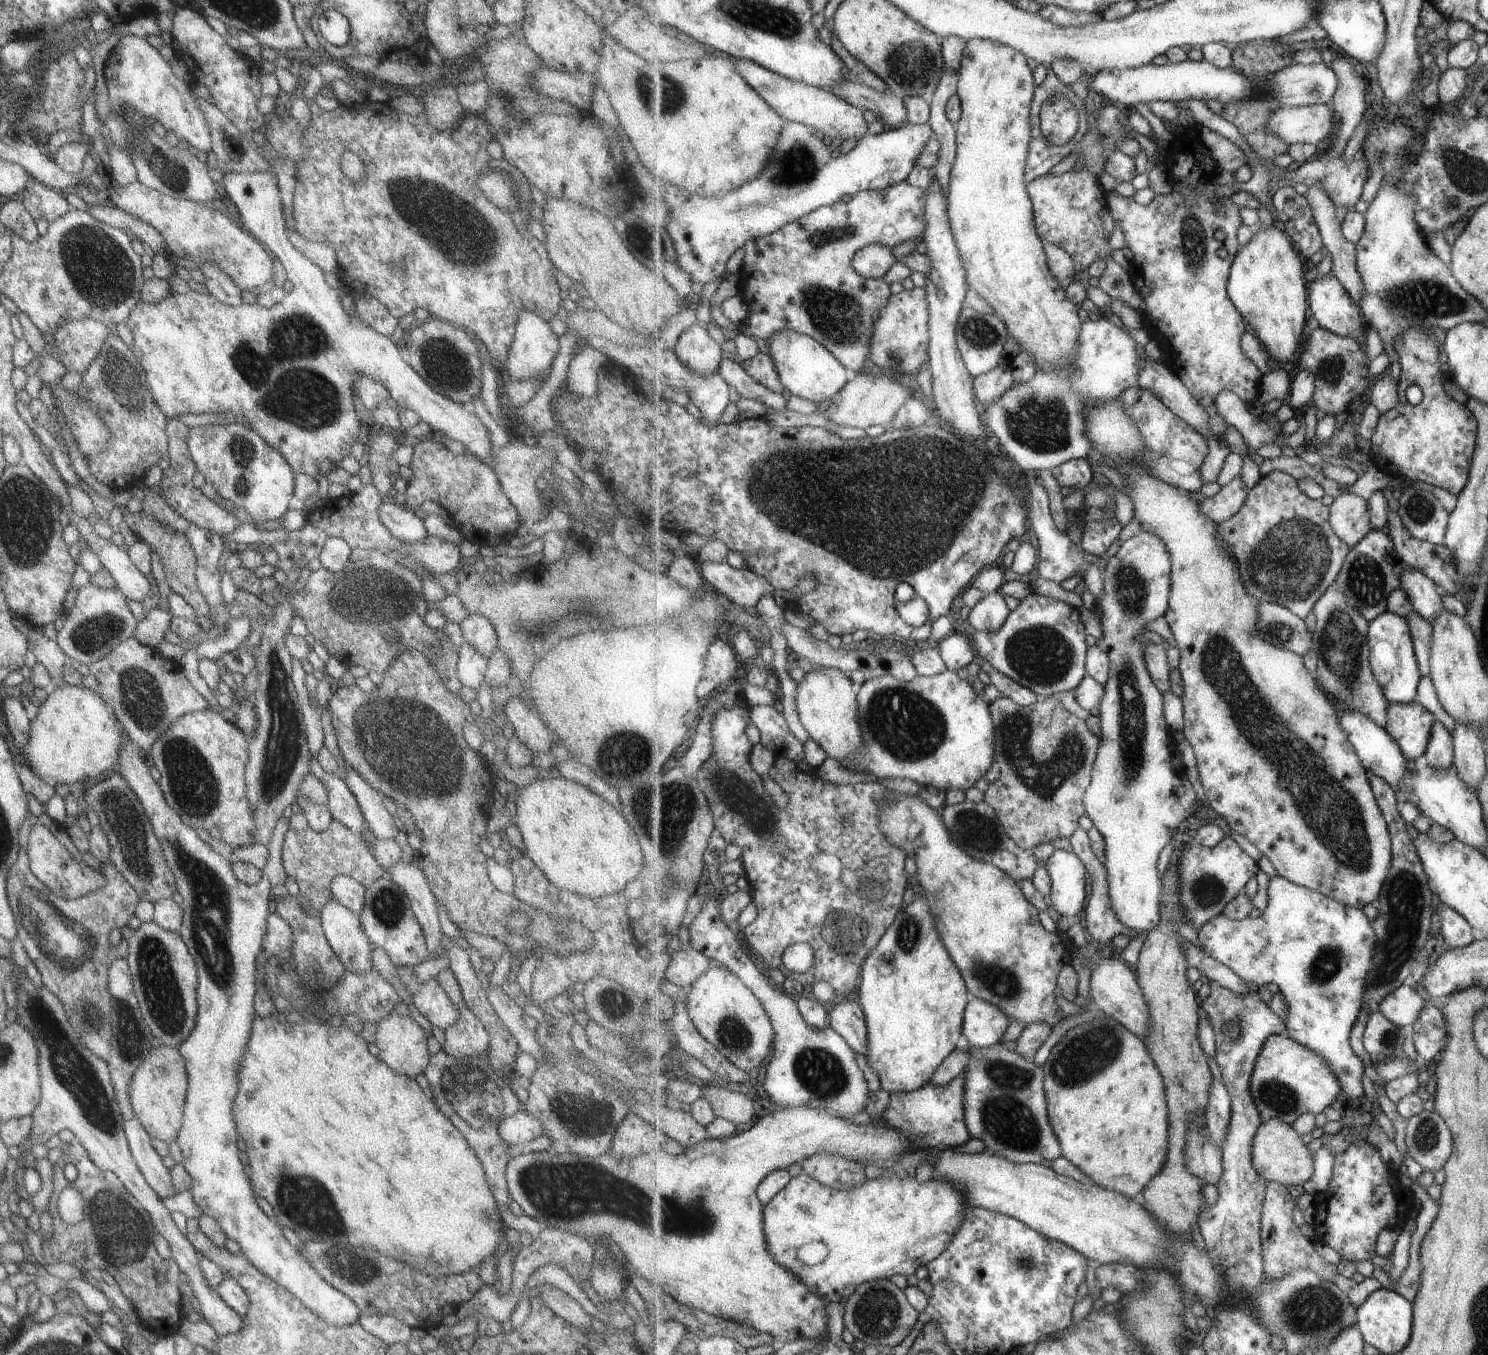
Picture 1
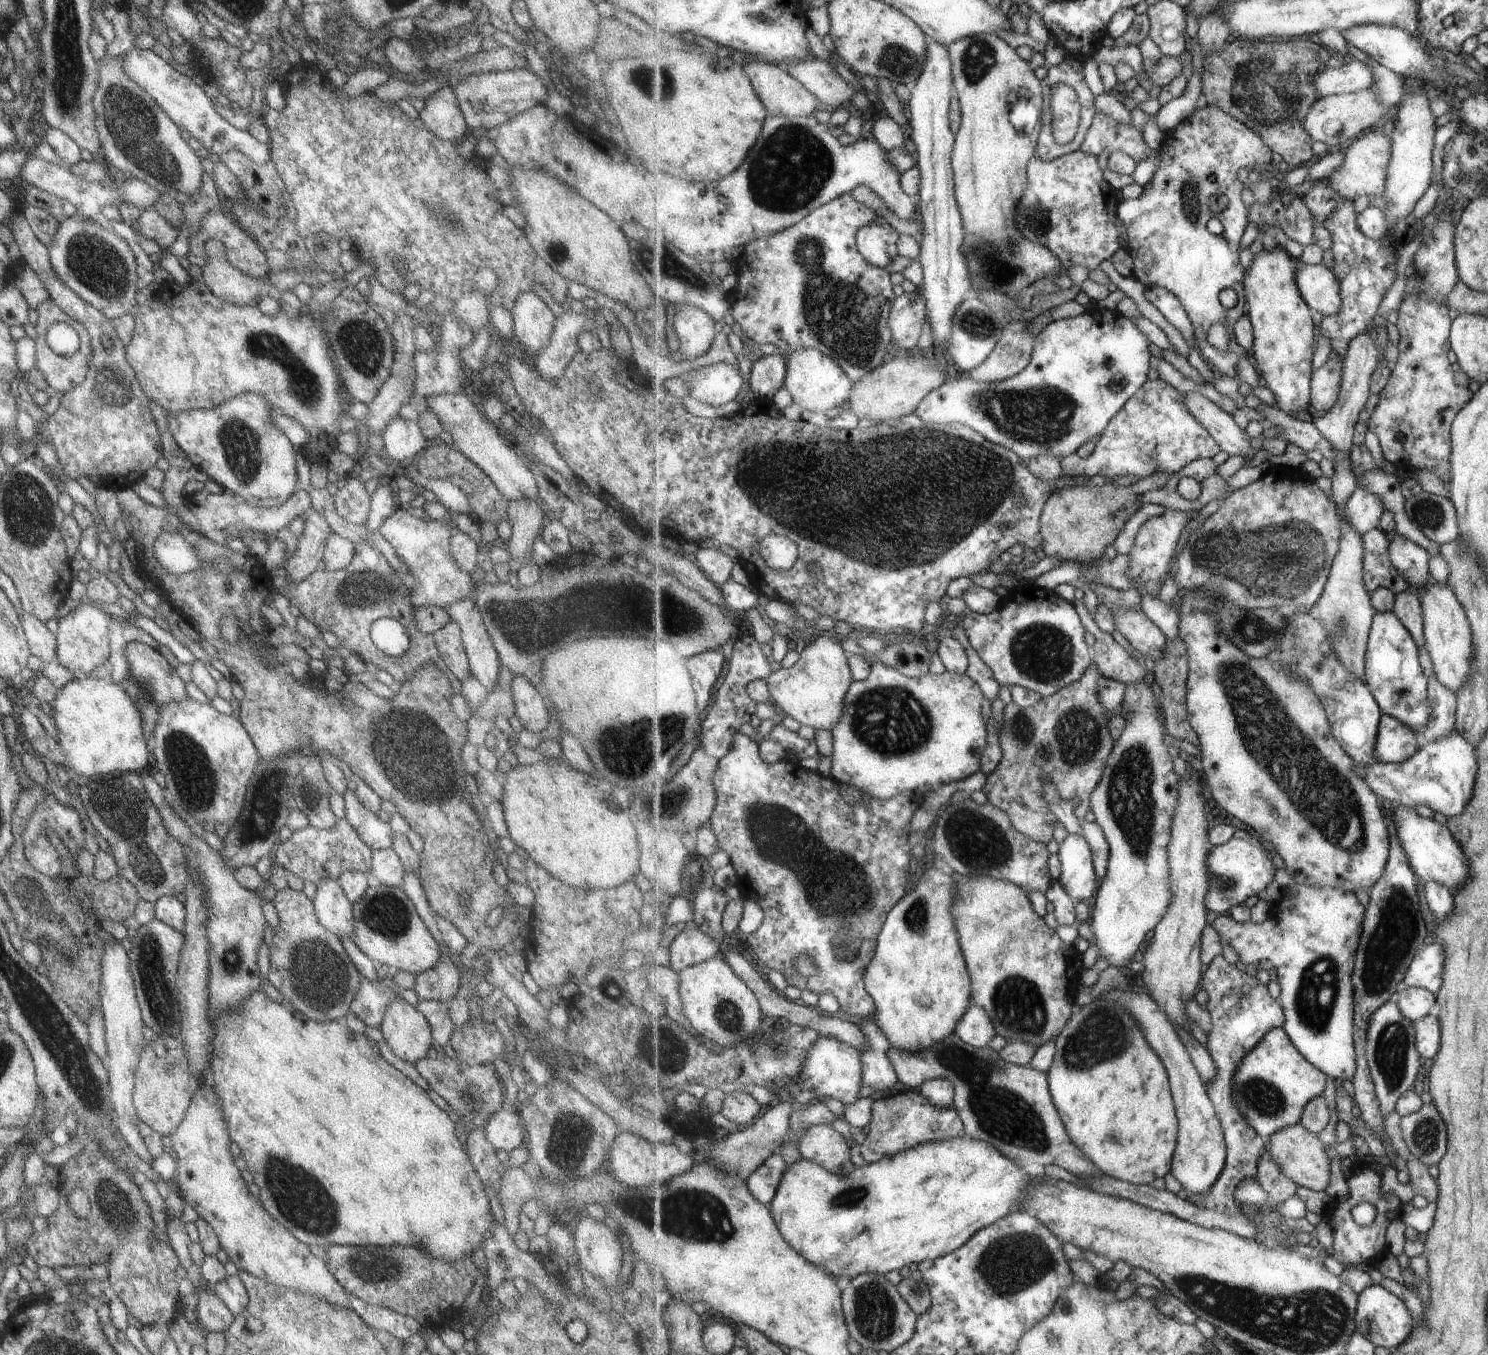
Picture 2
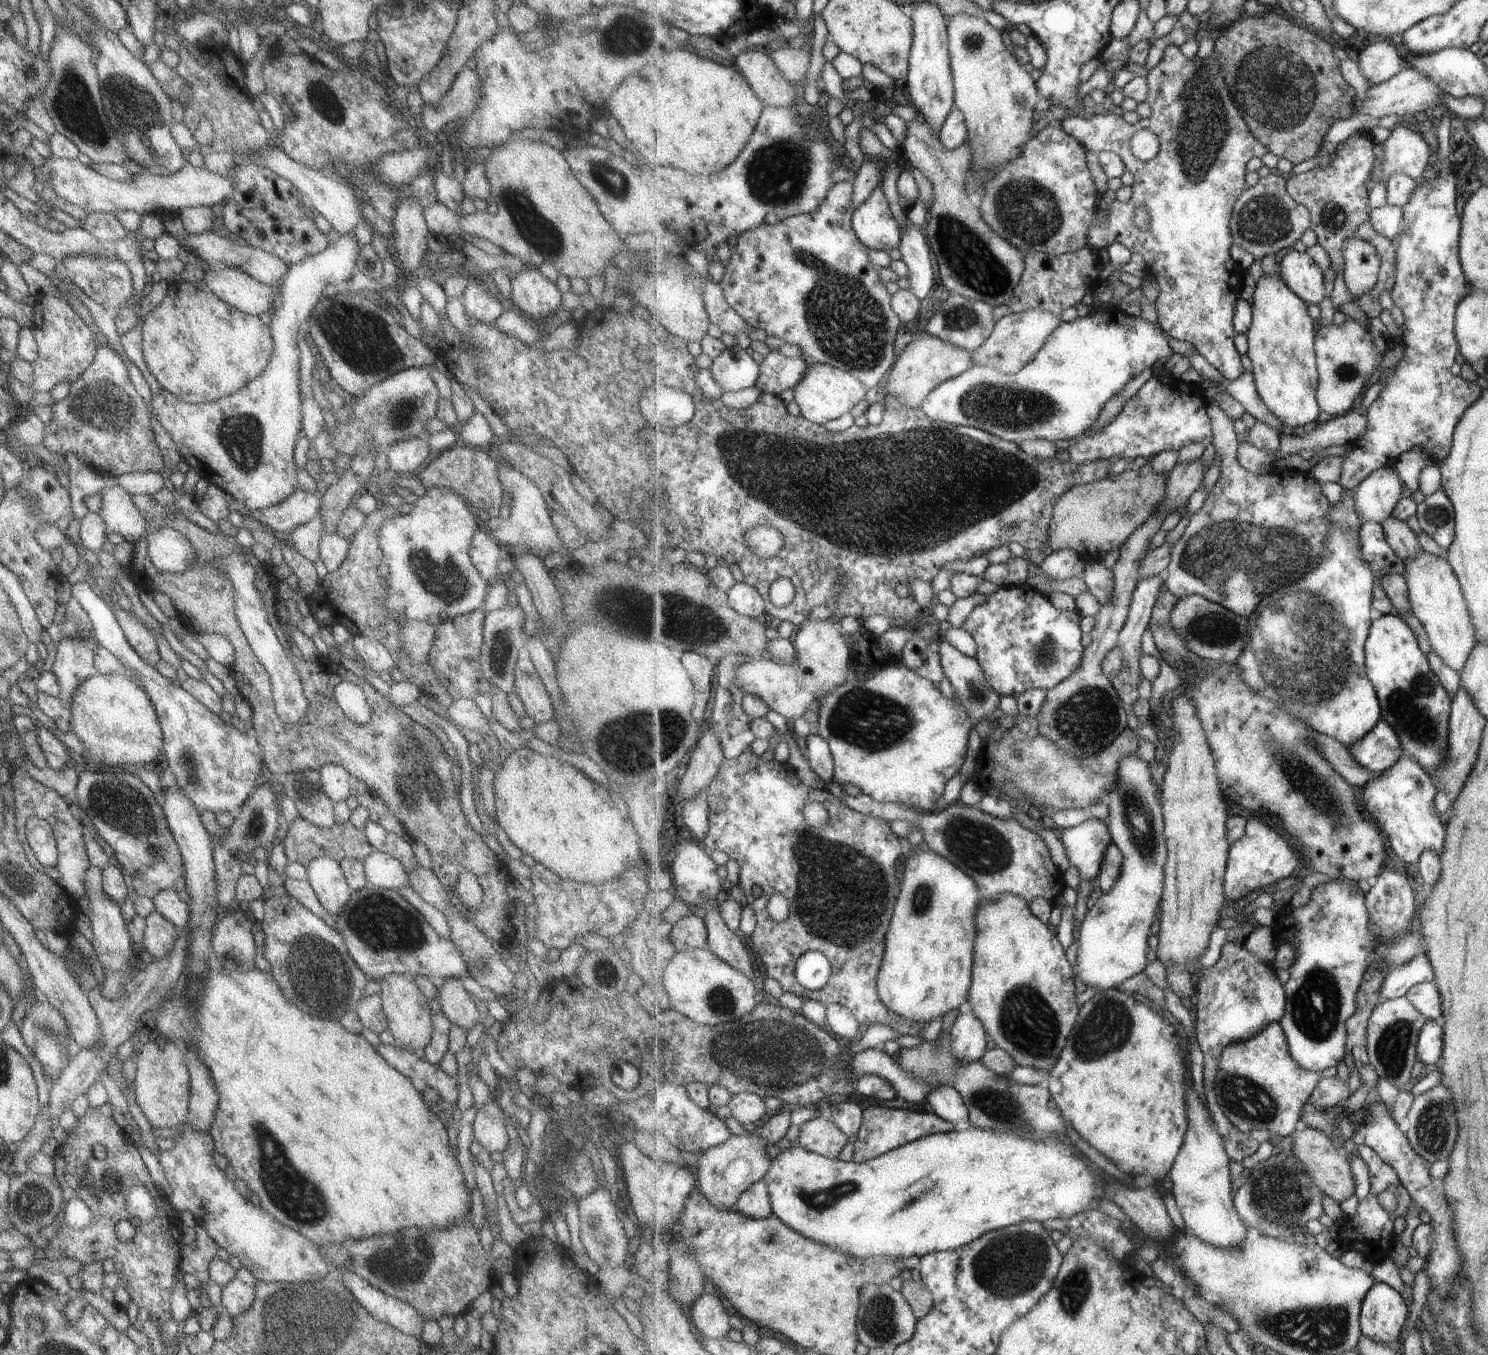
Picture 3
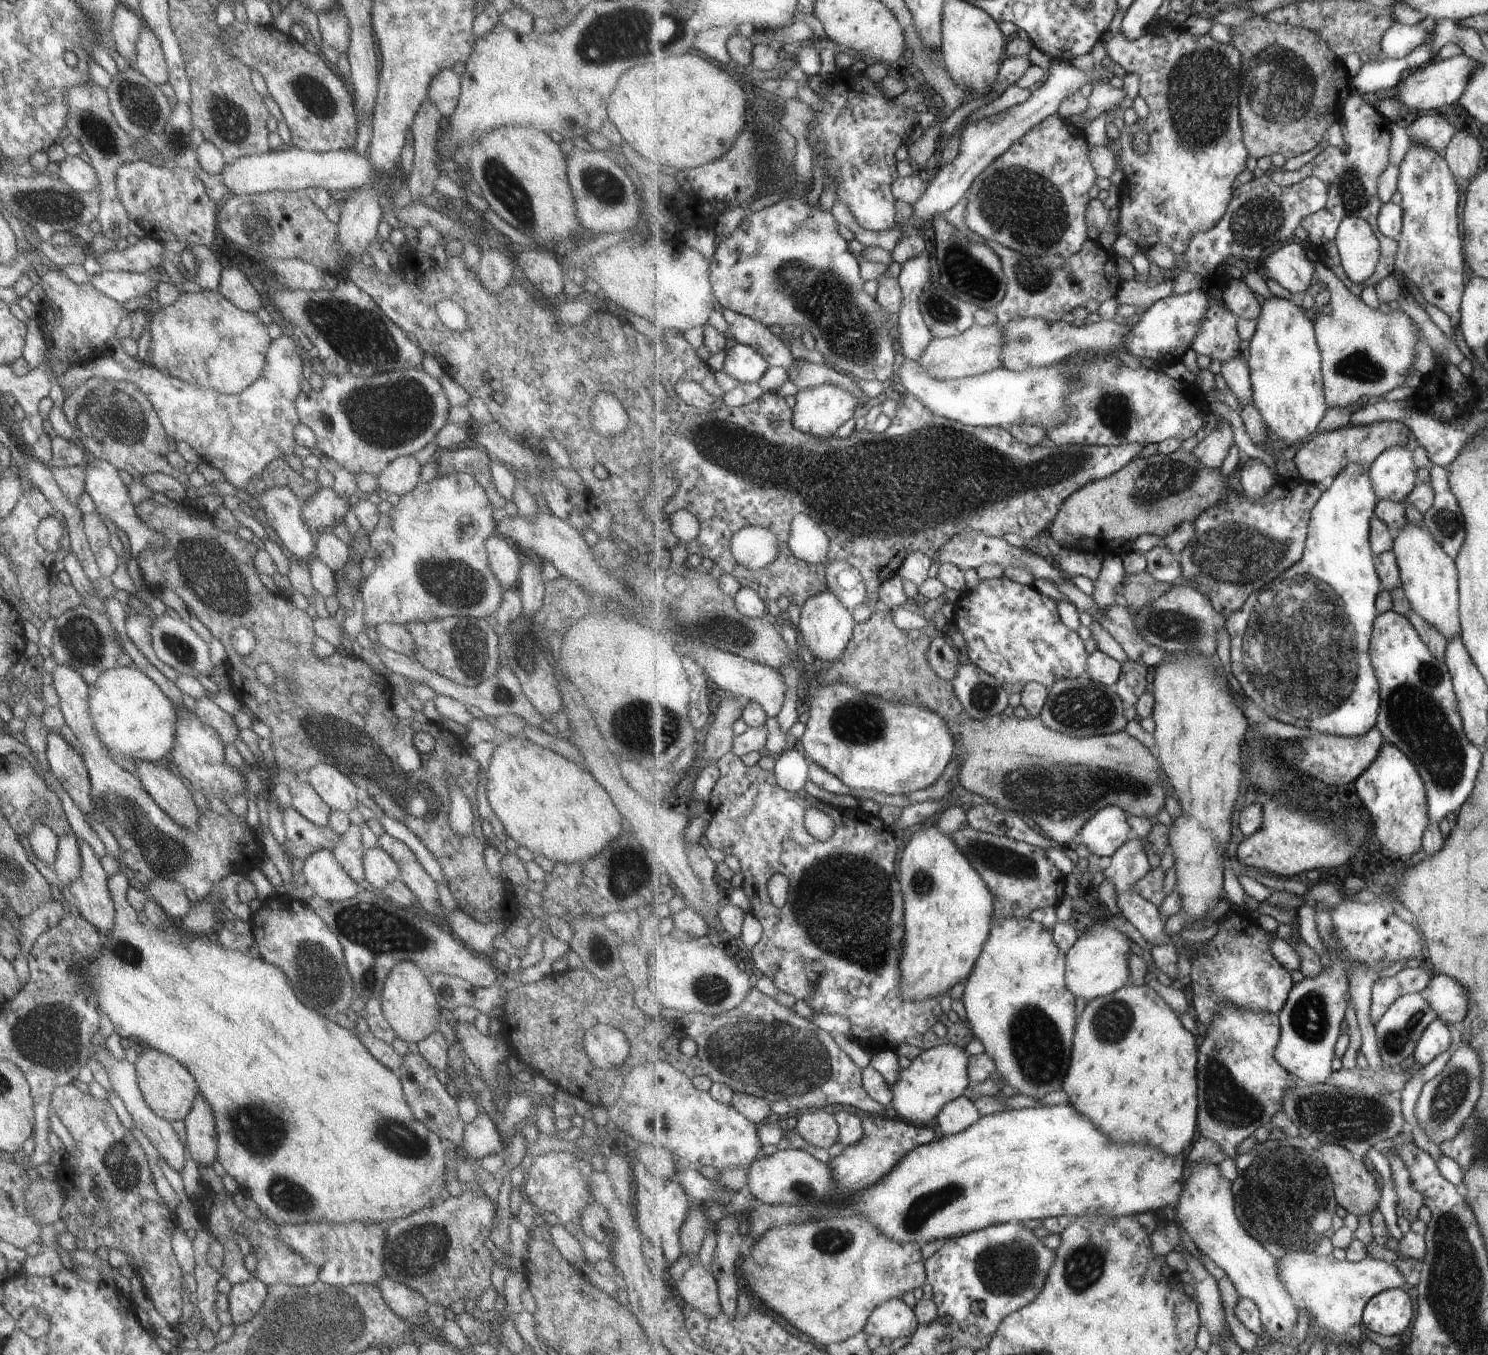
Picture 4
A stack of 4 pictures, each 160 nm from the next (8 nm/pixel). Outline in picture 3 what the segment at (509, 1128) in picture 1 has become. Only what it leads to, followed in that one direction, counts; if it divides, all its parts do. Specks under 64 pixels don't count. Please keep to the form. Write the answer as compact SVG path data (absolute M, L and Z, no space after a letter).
M493 1101L485 1102L476 1110L472 1141L477 1142L488 1153L502 1152L509 1140L505 1131L506 1121L506 1112L503 1112Z

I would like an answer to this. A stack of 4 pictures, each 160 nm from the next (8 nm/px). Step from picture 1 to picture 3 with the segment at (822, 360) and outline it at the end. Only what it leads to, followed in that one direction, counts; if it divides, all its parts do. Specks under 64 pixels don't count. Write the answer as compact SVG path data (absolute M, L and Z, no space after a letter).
M813 363L793 392L801 416L820 425L847 414L857 402L861 402L867 396L867 390L868 388L849 371L838 369L830 364Z

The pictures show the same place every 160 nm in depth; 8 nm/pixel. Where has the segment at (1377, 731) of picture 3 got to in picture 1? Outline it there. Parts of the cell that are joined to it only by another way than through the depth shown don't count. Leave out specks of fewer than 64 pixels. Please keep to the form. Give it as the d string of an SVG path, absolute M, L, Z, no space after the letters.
M1391 703L1389 707L1389 734L1401 745L1406 757L1415 762L1421 759L1432 740L1436 716L1421 703Z

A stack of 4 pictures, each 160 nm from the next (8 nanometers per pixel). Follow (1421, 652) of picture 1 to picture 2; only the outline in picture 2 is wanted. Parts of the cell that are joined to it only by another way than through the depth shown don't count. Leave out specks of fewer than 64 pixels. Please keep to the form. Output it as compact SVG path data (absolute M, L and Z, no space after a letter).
M1411 592L1396 594L1396 605L1394 613L1408 627L1417 646L1421 649L1426 646L1424 635L1424 608L1420 596Z

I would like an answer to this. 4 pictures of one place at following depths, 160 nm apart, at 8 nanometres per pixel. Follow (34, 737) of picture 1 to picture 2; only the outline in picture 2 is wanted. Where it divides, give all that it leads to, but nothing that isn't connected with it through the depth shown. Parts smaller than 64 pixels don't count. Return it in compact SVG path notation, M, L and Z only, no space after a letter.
M91 676L73 678L56 690L50 702L53 710L52 719L55 725L55 742L61 752L62 765L67 766L79 776L109 776L111 774L135 773L148 769L146 763L150 741L143 738L141 717L137 707L130 701L124 690L107 679L95 679Z

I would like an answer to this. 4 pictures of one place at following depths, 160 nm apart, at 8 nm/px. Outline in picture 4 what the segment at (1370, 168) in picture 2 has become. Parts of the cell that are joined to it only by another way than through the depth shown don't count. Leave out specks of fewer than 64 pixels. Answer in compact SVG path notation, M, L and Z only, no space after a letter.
M1438 112L1436 116L1419 117L1407 125L1406 129L1412 143L1419 140L1423 145L1428 145L1437 152L1445 150L1452 138L1459 132L1442 112Z

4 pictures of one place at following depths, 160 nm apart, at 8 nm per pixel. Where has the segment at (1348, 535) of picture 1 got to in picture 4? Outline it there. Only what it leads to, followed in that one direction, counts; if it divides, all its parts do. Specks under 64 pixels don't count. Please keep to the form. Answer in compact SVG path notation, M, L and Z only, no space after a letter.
M1407 444L1393 450L1386 450L1371 466L1375 492L1379 501L1403 503L1416 489L1417 462L1413 458L1413 445Z

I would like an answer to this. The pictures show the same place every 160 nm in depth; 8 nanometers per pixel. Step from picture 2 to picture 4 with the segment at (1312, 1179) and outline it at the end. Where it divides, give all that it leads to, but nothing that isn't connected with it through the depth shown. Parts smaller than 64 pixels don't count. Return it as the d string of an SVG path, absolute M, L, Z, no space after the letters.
M1318 1143L1318 1149L1322 1153L1324 1163L1326 1164L1328 1174L1333 1179L1334 1191L1337 1194L1339 1206L1346 1208L1349 1213L1355 1216L1367 1214L1369 1216L1373 1208L1377 1208L1379 1200L1381 1200L1381 1190L1377 1186L1377 1180L1373 1178L1373 1174L1369 1172L1367 1162L1358 1159L1350 1150L1344 1146L1335 1143Z

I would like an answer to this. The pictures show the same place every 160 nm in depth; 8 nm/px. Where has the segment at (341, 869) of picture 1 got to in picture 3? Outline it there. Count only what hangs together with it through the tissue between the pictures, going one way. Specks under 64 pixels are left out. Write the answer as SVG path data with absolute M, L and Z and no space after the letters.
M298 816L288 825L286 834L281 841L283 842L283 854L286 856L286 860L299 862L303 866L317 857L327 857L337 862L343 859L362 862L374 850L365 840L361 830L355 828L348 820L344 823L334 822L328 827L318 827Z

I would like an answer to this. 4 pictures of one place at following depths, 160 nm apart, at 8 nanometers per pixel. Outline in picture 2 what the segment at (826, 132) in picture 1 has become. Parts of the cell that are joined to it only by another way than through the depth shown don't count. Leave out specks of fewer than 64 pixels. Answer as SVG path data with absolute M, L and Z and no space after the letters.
M763 59L749 62L744 66L744 71L752 79L752 85L765 103L765 108L771 115L789 115L792 117L813 117L817 110L823 110L824 104L811 92L799 79L791 75L778 64L768 63Z

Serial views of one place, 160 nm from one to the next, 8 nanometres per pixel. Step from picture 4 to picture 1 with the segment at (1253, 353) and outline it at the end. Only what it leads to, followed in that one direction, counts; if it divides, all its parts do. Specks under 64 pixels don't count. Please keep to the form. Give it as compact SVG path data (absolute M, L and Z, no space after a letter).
M1278 222L1269 228L1258 224L1253 232L1250 241L1242 246L1233 261L1228 280L1229 298L1240 310L1249 329L1264 344L1275 366L1294 371L1296 365L1288 360L1293 358L1299 346L1303 350L1303 330L1307 324L1307 310L1310 310L1305 266L1293 239Z

